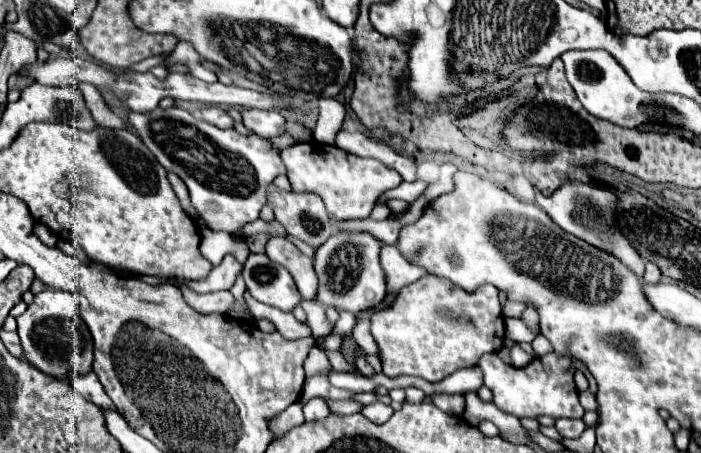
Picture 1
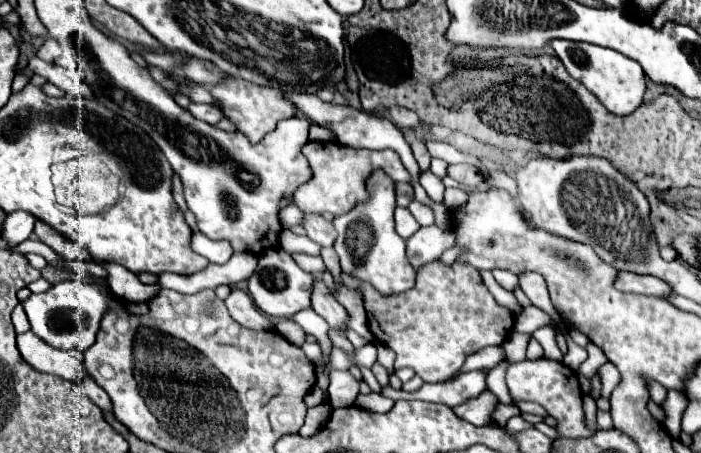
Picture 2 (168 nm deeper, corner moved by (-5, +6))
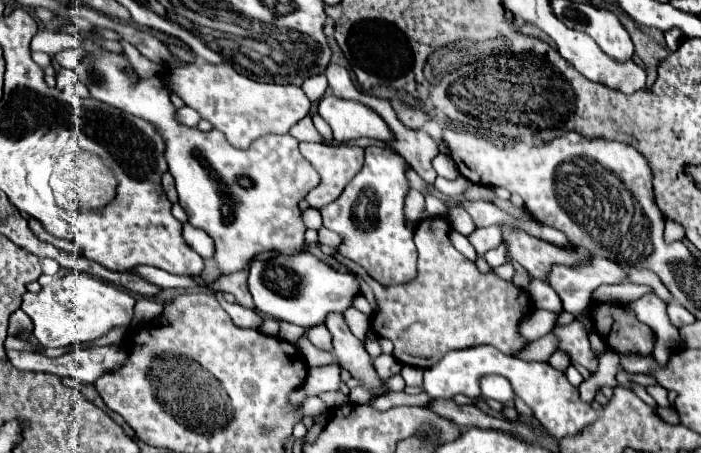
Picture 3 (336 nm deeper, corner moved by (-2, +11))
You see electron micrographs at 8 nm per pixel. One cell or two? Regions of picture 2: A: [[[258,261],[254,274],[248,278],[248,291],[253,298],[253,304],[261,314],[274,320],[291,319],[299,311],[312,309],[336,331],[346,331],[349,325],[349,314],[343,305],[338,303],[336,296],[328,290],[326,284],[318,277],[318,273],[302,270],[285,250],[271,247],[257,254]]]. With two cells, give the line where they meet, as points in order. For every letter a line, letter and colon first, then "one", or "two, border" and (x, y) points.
A: two, border (320, 279), (314, 284), (310, 295), (311, 307)

